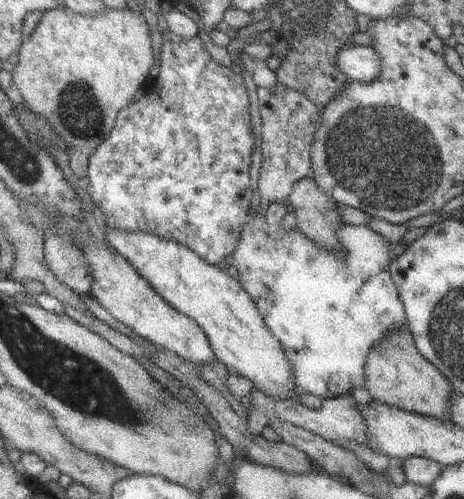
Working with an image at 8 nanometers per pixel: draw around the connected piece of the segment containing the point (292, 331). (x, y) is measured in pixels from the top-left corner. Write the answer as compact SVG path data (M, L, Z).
M273 202L265 212L260 212L258 207L250 222L245 224L232 251L238 280L254 301L266 328L280 341L291 364L297 390L301 394L314 394L322 400L348 395L355 388L365 386L363 368L373 344L407 322L404 305L389 271L389 251L393 244L367 224L344 222L335 230L337 239L345 248L345 255L340 256L316 245L298 226L282 229L282 220L289 210L290 206L285 202Z

